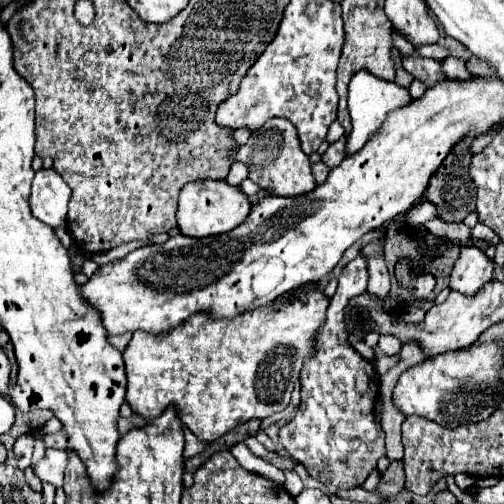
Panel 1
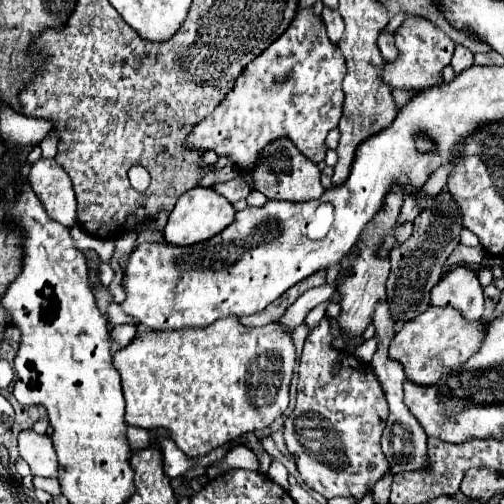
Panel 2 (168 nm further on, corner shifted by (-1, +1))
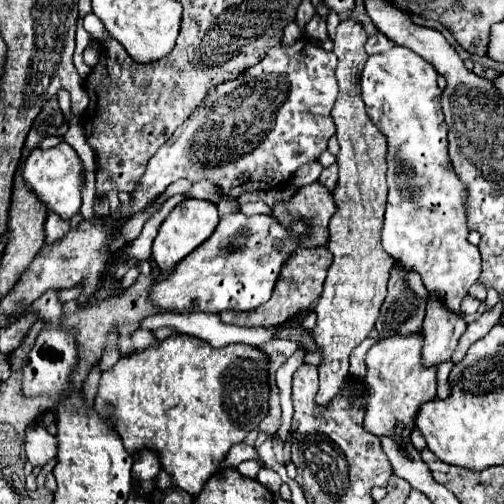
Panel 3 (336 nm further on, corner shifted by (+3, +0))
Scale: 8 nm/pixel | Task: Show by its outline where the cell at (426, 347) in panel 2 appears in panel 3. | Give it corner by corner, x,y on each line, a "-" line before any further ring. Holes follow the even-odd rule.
422,335
408,337
388,337
378,341
366,353
366,375
364,387
368,391
366,399
366,419
364,427
376,437
392,437
396,427
402,425
402,437
398,445
404,449
410,441
410,431
414,429
414,415
426,399
436,399
436,367
422,367
420,363

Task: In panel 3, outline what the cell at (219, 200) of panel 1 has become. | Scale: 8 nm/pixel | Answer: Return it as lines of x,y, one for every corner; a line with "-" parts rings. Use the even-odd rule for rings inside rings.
184,199
180,205
176,205
170,215
164,219
164,223
158,229
158,235
152,245
152,263
154,267
162,269
164,273
172,273
174,267
188,255
192,253
200,243
204,243
216,229
220,217
218,209
210,201
200,201
200,199

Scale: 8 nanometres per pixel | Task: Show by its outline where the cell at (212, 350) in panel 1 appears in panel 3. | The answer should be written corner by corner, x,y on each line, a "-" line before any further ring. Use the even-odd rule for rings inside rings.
172,335
154,347
122,357
112,369
102,373
100,389
94,399
94,409
104,419
110,419
114,431
122,437
130,455
150,449
158,455
160,467
172,477
174,487
200,495
206,479
220,469
230,447
240,443
268,413
268,357
250,345
210,347
206,341
190,335

